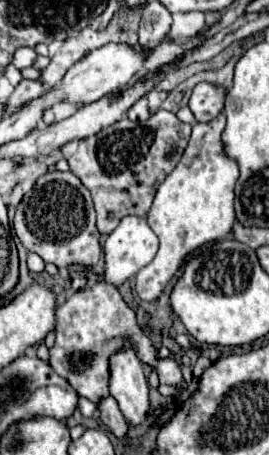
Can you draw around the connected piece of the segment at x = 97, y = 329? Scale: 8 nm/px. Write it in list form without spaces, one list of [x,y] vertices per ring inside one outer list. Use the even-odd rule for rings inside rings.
[[[96,282],[92,288],[80,290],[80,294],[74,294],[56,308],[56,342],[50,348],[50,366],[62,378],[66,378],[80,396],[98,402],[100,398],[108,396],[108,378],[110,378],[108,358],[122,346],[124,338],[132,342],[138,358],[154,366],[154,370],[160,376],[160,384],[168,386],[182,384],[180,364],[168,358],[160,360],[156,356],[150,338],[142,334],[134,312],[126,306],[118,288],[106,282]]]

